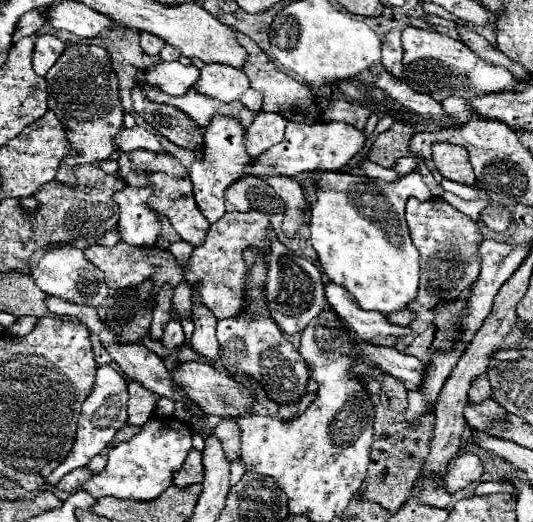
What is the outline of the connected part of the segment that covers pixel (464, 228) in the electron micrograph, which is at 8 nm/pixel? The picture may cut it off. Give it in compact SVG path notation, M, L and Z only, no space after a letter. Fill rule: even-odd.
M417 198L407 200L407 224L411 228L413 244L421 254L421 284L419 296L409 306L409 310L417 312L417 320L409 326L413 332L421 334L433 322L431 308L441 300L455 300L461 290L473 284L479 276L479 244L483 242L481 222L465 216L457 208L453 208L443 198L433 198L427 202L419 202Z

